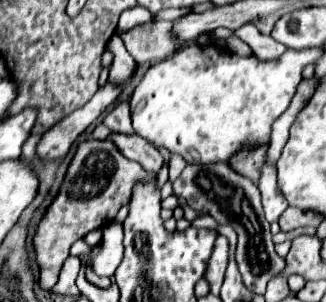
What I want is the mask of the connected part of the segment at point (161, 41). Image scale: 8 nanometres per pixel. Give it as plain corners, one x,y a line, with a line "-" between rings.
162,17
154,23
146,23
124,33
124,45
128,53
138,63
154,63
170,57
178,49
176,37
172,35
172,25
174,23
170,21
170,17

